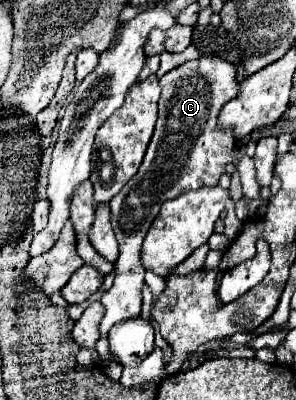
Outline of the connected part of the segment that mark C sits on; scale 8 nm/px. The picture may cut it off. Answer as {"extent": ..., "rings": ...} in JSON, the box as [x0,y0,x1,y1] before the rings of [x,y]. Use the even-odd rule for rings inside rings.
{"extent":[101,56,239,336],"rings":[[[201,56],[169,70],[159,80],[163,92],[159,98],[159,120],[155,134],[145,152],[139,172],[125,184],[125,188],[109,202],[111,224],[119,242],[119,260],[115,262],[115,282],[109,292],[101,296],[101,304],[107,308],[101,320],[101,336],[107,336],[117,322],[137,318],[141,314],[141,288],[145,284],[145,268],[141,264],[141,244],[151,228],[161,204],[183,192],[203,186],[217,186],[225,174],[225,166],[233,162],[233,150],[237,138],[231,128],[219,126],[221,108],[239,96],[237,68],[215,56]]]}

